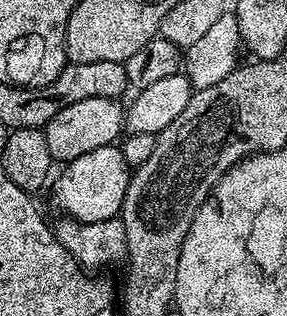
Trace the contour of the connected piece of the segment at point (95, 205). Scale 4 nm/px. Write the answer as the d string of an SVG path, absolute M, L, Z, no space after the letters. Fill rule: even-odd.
M116 144L98 146L98 150L82 154L82 158L67 161L63 168L64 173L60 176L60 189L57 190L56 196L71 219L89 224L119 217L130 179L130 169L119 146Z

